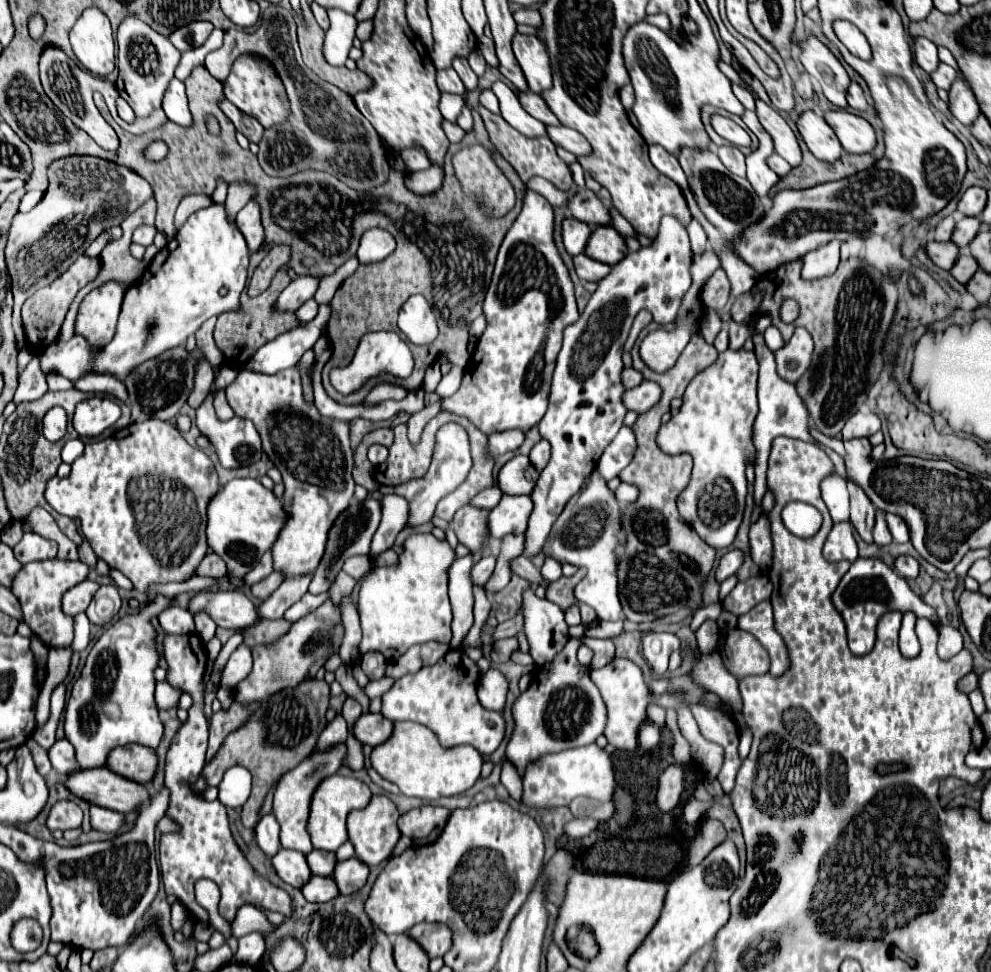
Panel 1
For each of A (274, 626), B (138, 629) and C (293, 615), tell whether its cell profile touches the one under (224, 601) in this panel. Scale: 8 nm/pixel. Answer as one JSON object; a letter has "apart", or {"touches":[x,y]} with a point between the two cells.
{"A":{"touches":[250,626]},"B":"apart","C":"apart"}

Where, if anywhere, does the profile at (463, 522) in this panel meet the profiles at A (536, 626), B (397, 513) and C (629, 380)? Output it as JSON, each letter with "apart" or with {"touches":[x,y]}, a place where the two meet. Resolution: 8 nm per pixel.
{"A":"apart","B":"apart","C":"apart"}

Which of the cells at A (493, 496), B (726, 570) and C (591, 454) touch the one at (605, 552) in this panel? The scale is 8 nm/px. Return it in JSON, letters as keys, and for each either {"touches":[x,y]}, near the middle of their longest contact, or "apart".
{"A":"apart","B":"apart","C":{"touches":[562,512]}}

